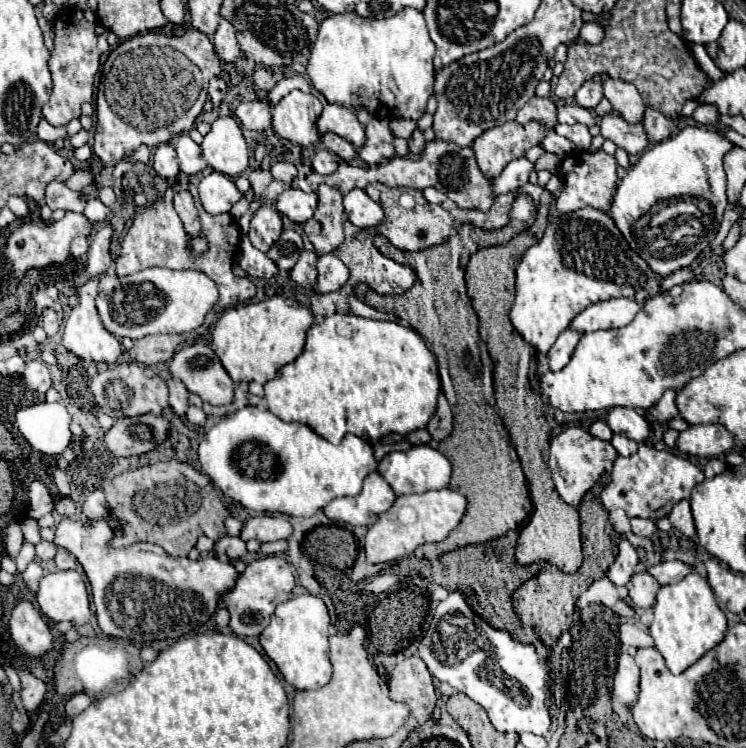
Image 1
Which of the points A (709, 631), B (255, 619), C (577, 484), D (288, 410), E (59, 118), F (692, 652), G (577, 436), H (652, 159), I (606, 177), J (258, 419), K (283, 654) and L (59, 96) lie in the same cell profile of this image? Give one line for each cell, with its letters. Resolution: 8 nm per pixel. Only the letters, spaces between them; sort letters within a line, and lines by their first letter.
A F
B
C G
D
E L
H
I
J
K

